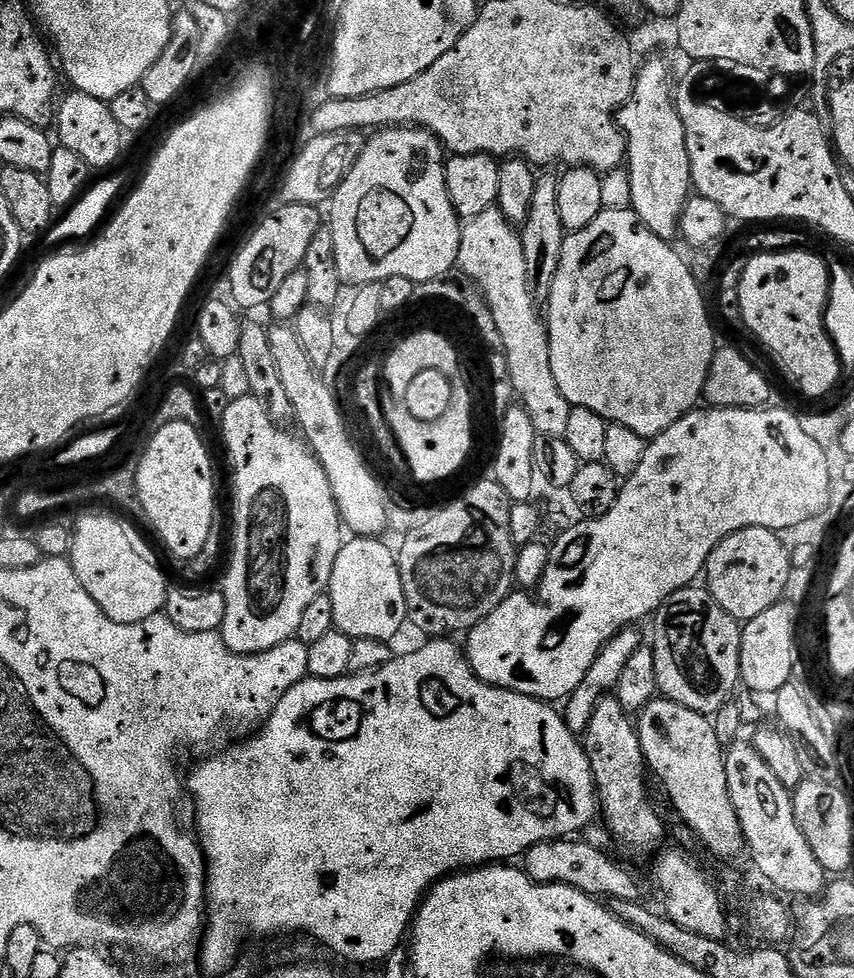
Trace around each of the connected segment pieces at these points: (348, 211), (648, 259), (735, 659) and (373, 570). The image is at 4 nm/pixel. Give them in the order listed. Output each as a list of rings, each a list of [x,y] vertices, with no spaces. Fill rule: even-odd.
[[[415,126],[385,128],[367,137],[362,154],[330,201],[334,258],[345,285],[378,284],[390,278],[410,278],[413,284],[439,280],[457,267],[462,221],[446,190],[446,152],[430,132]]]
[[[605,208],[590,222],[586,230],[588,240],[584,238],[565,238],[562,242],[562,259],[558,261],[558,274],[554,278],[554,290],[550,290],[550,298],[546,305],[546,323],[548,325],[548,341],[550,342],[550,370],[554,370],[554,382],[558,382],[558,390],[566,394],[566,402],[574,408],[594,410],[603,420],[626,426],[626,430],[634,430],[634,434],[651,438],[662,434],[674,422],[678,422],[687,412],[693,411],[701,403],[704,394],[704,383],[712,365],[712,355],[718,347],[718,341],[712,337],[712,320],[708,317],[708,308],[704,305],[701,285],[697,284],[689,261],[684,261],[672,249],[667,240],[658,238],[643,224],[631,208],[610,210]]]
[[[689,586],[678,590],[674,594],[670,594],[670,598],[662,605],[660,611],[655,613],[654,621],[656,620],[656,633],[652,636],[650,647],[654,654],[654,670],[658,674],[658,692],[663,699],[673,700],[682,706],[686,706],[695,712],[702,712],[705,714],[714,714],[722,707],[723,704],[729,703],[733,699],[732,696],[736,692],[736,687],[741,687],[742,681],[740,679],[740,655],[742,654],[742,624],[741,621],[736,620],[730,614],[726,614],[726,610],[722,610],[722,606],[718,606],[716,599],[708,592],[707,587]]]
[[[353,537],[341,545],[331,570],[330,582],[326,589],[334,605],[333,627],[348,637],[361,640],[374,638],[375,640],[390,642],[394,640],[403,624],[407,623],[408,607],[406,606],[405,590],[402,589],[399,559],[384,544],[384,540],[377,537]]]

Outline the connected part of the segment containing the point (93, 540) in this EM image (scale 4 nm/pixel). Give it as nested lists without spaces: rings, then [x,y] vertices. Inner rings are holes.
[[[84,516],[71,529],[71,535],[70,563],[74,574],[78,574],[78,582],[86,586],[86,594],[90,594],[94,602],[98,602],[106,618],[119,624],[140,624],[146,618],[159,616],[164,612],[170,581],[164,577],[151,546],[130,525],[123,524],[112,516]]]

